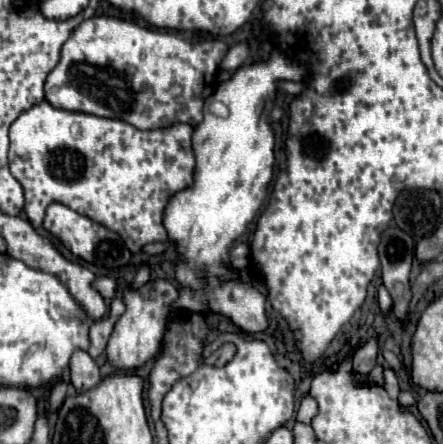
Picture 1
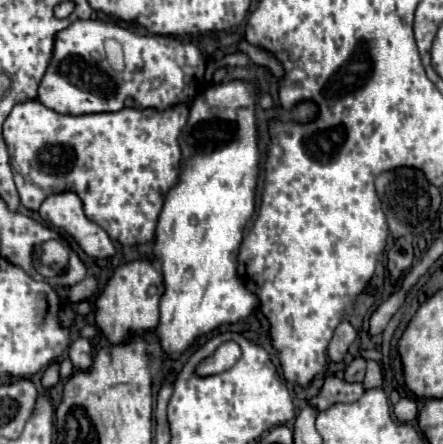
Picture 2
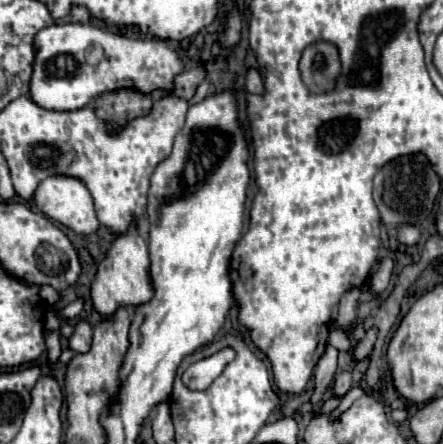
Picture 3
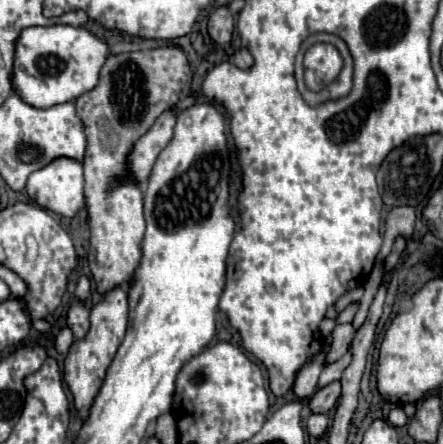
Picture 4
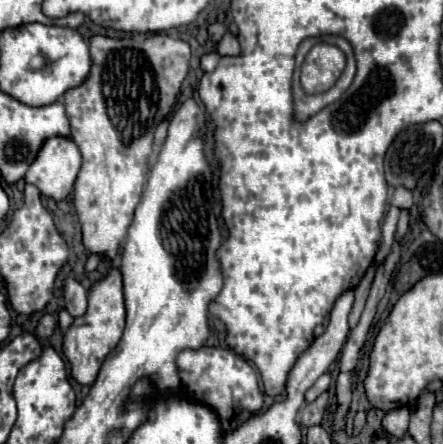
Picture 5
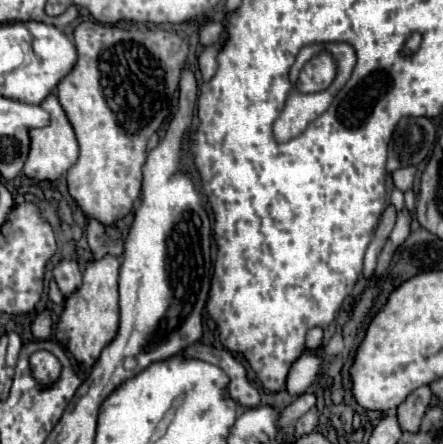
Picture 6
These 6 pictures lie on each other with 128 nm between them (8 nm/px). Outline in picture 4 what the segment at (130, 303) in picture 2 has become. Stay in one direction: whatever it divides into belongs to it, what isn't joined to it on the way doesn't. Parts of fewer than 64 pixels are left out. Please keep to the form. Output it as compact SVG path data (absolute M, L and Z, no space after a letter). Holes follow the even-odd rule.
M178 46L118 52L106 58L96 88L74 100L88 140L82 160L90 226L88 264L100 292L130 282L140 262L140 242L144 236L142 188L128 172L128 154L134 142L152 128L156 118L188 94L190 82L192 72Z

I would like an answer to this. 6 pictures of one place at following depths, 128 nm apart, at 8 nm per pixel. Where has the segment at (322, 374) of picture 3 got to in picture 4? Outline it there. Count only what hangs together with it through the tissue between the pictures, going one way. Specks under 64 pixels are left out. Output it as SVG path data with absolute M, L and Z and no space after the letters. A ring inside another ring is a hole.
M338 324L332 332L332 348L328 352L328 362L334 362L338 358L342 358L352 342L352 336L354 336L354 326L352 324Z

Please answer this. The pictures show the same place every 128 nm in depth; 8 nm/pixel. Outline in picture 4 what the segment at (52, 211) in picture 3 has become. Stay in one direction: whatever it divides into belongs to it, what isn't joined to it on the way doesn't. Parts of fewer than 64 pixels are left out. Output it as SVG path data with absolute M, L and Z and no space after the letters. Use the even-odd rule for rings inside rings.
M72 158L52 160L52 164L30 174L26 192L42 208L62 216L74 216L86 208L82 162Z

